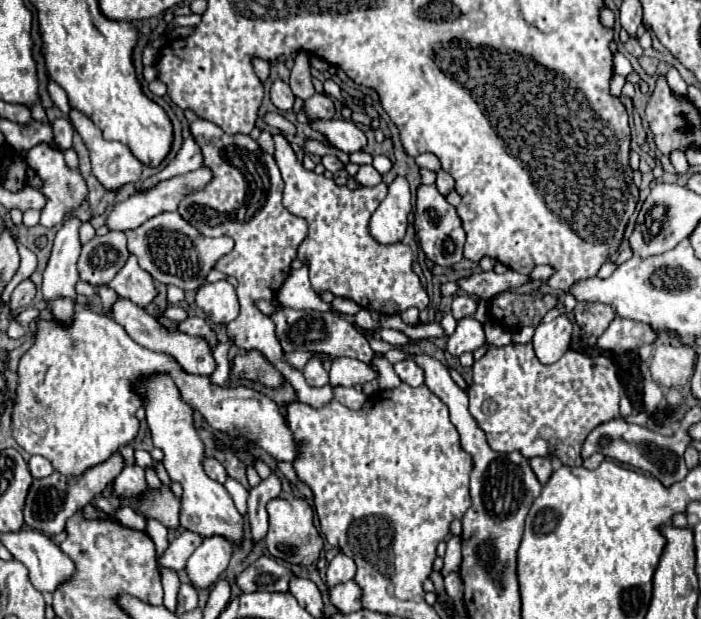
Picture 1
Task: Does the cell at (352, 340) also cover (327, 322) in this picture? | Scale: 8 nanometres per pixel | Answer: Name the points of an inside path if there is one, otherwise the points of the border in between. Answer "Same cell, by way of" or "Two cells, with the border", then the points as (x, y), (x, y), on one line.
Same cell, by way of (339, 337)

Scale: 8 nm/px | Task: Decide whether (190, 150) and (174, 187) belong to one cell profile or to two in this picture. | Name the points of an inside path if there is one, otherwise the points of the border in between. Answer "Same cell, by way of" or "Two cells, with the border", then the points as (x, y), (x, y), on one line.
Two cells, with the border (142, 189), (146, 190), (157, 184), (157, 182), (179, 177), (181, 174), (187, 174), (187, 172), (198, 170), (203, 166)

